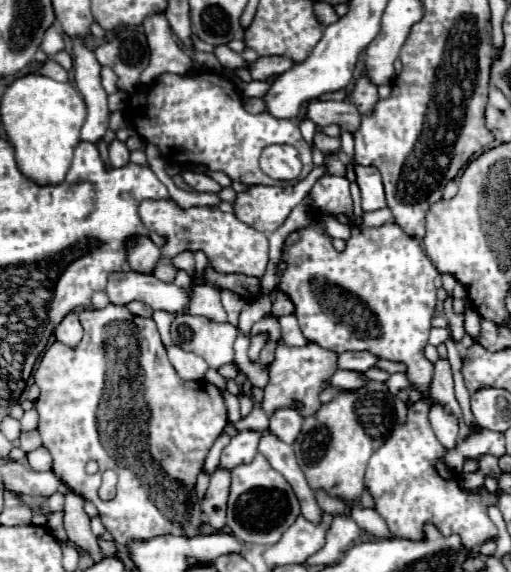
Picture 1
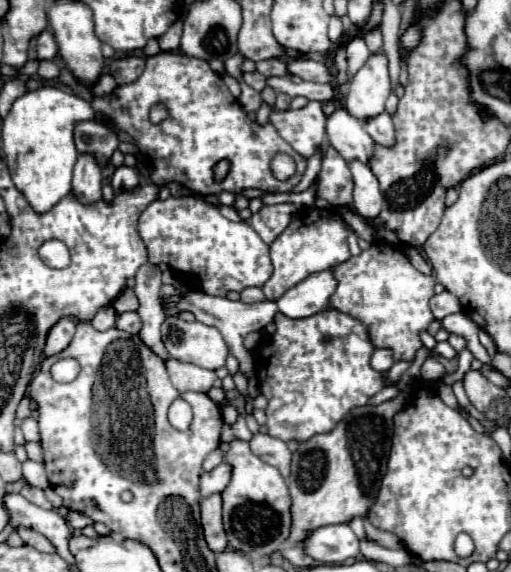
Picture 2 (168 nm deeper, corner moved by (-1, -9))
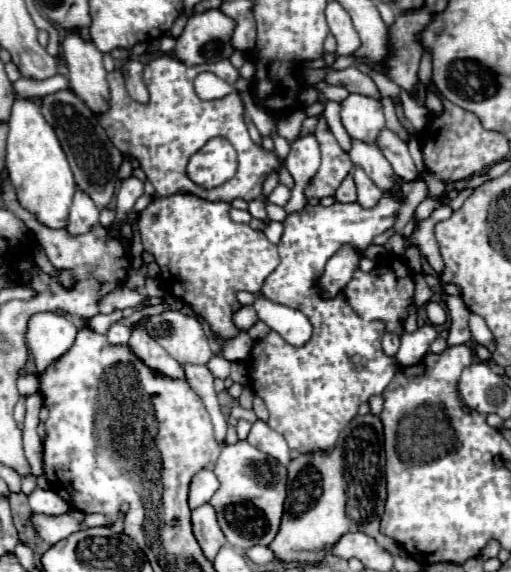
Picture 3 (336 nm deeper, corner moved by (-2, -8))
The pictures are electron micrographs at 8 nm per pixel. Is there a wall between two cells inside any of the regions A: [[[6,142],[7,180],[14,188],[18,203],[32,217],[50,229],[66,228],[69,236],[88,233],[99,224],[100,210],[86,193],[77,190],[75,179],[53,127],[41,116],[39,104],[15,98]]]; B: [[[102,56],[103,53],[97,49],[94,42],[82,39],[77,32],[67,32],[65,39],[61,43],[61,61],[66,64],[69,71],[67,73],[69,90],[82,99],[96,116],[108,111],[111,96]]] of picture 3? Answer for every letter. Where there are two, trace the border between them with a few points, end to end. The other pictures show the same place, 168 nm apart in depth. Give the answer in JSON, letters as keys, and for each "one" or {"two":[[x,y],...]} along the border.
{"A":{"two":[[76,189],[72,197],[68,221],[65,227]]},"B":"one"}

